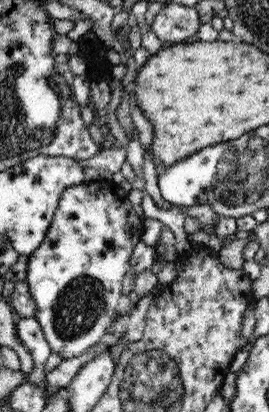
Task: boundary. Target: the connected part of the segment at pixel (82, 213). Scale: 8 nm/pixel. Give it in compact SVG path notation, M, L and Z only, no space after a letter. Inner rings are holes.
M97 179L77 187L67 187L61 195L53 221L45 239L29 255L25 281L37 304L35 319L41 324L51 351L61 354L63 359L81 355L88 347L97 346L112 324L117 303L121 299L121 283L129 267L131 253L141 241L144 225L135 212L128 193L113 180Z

